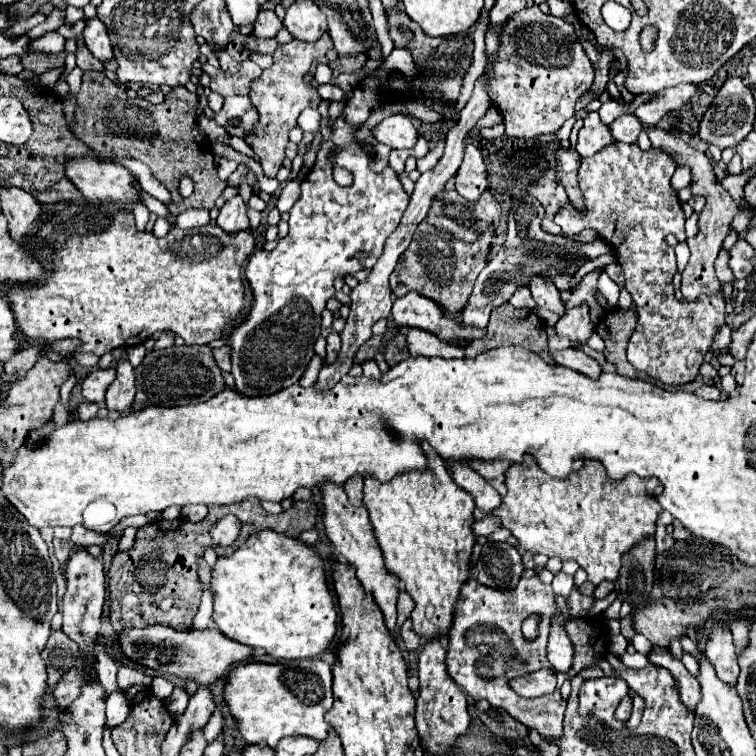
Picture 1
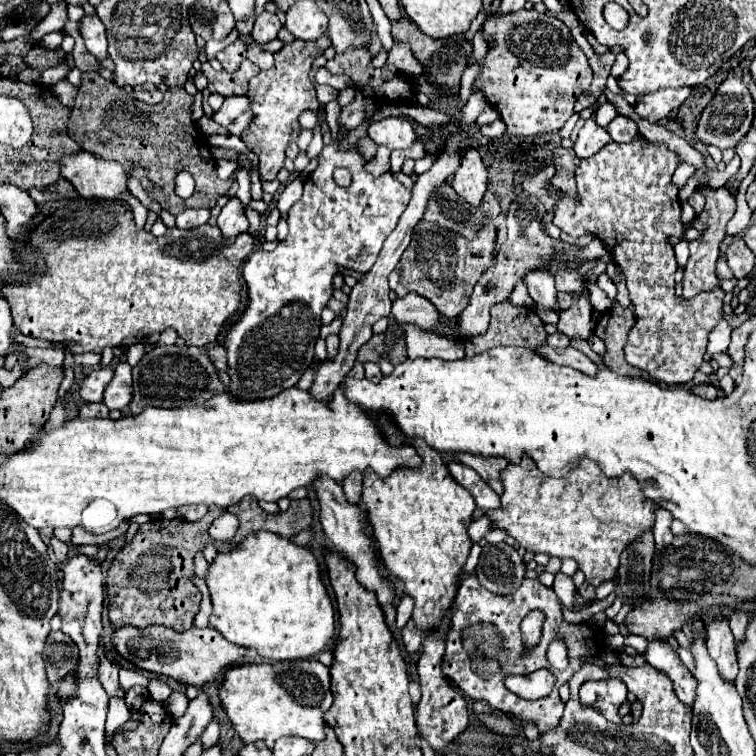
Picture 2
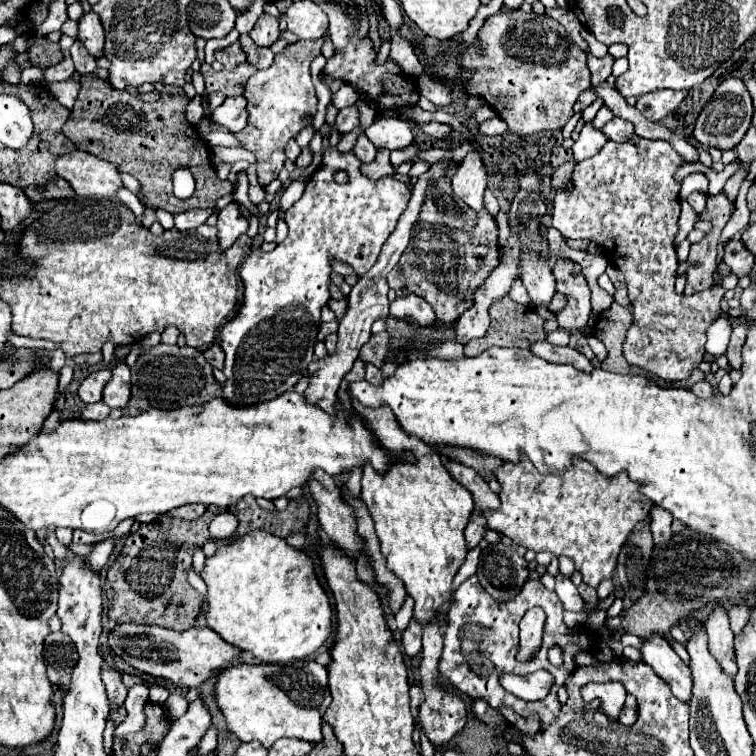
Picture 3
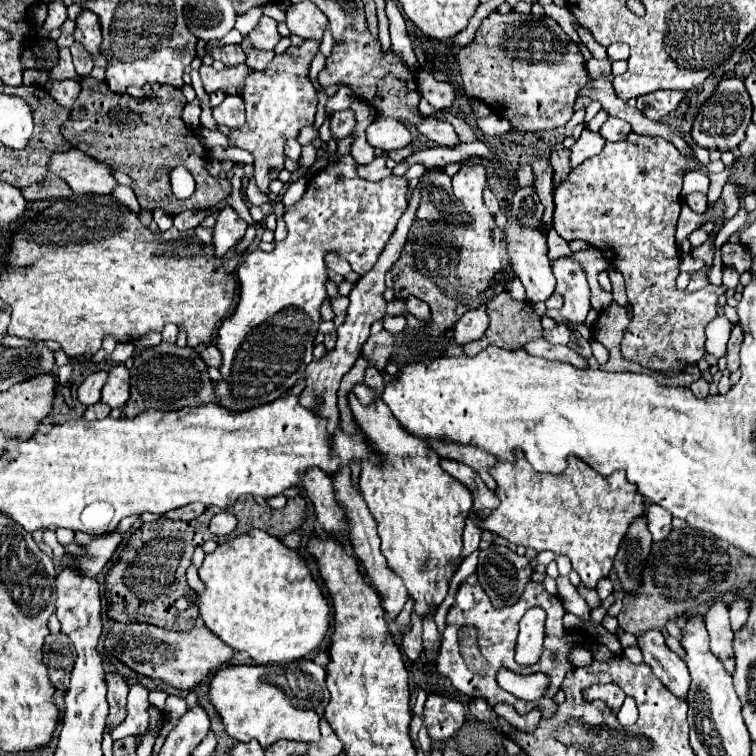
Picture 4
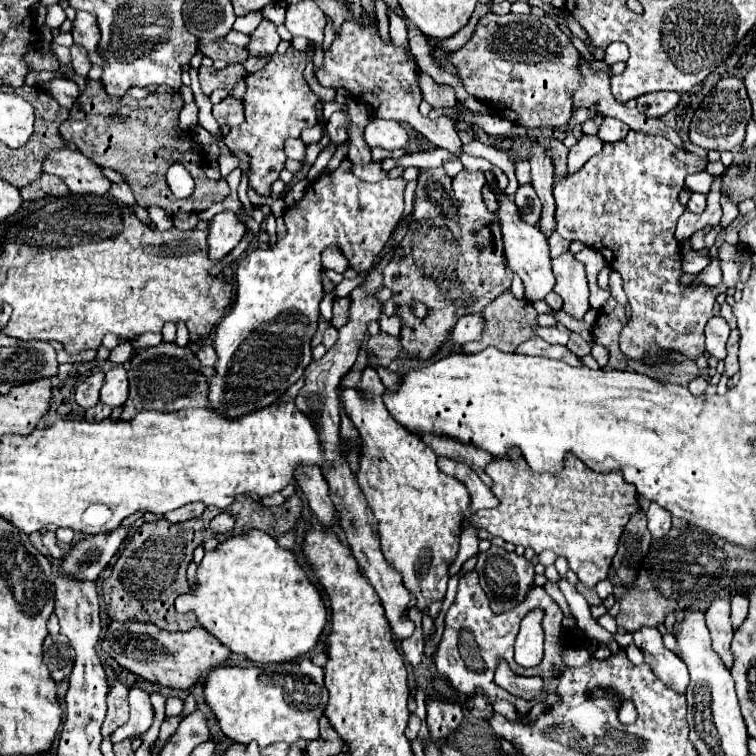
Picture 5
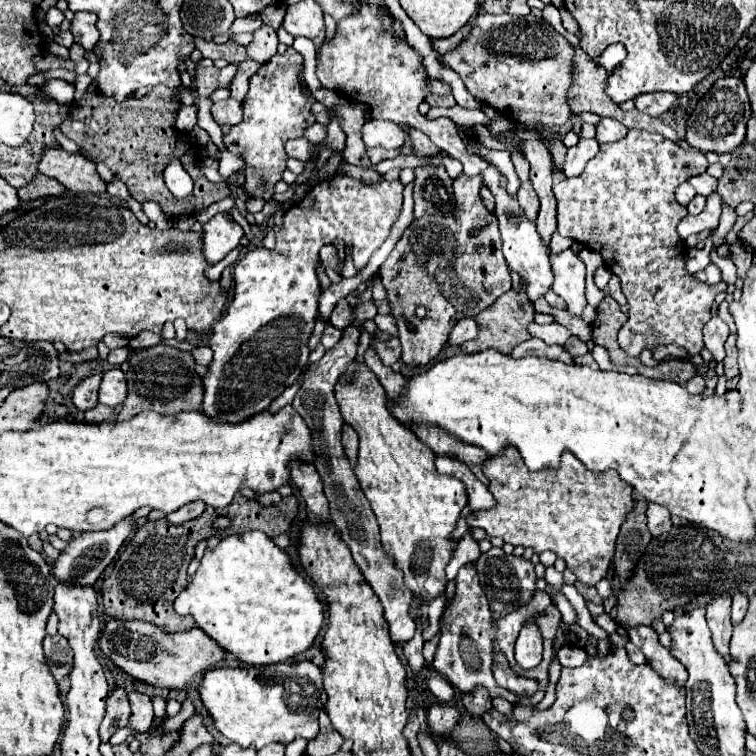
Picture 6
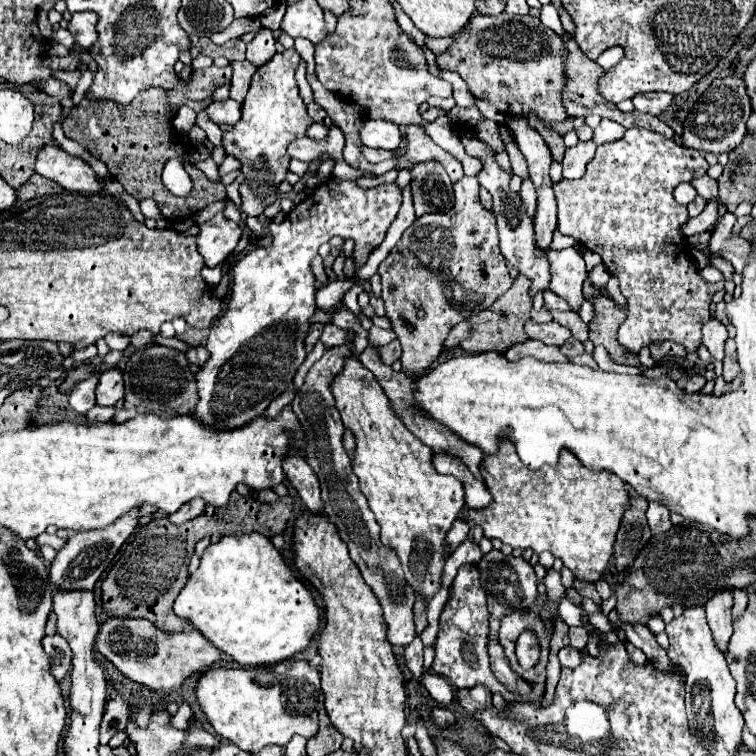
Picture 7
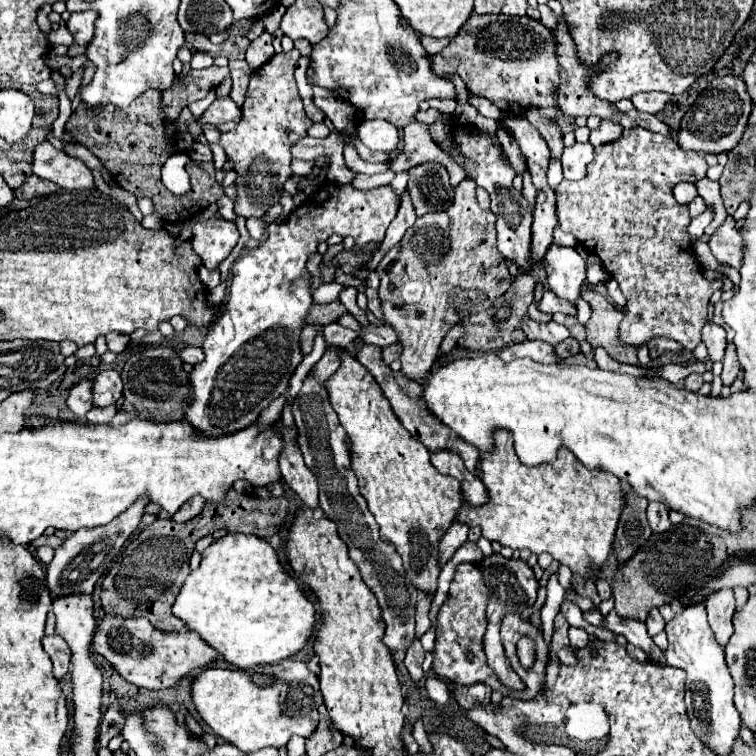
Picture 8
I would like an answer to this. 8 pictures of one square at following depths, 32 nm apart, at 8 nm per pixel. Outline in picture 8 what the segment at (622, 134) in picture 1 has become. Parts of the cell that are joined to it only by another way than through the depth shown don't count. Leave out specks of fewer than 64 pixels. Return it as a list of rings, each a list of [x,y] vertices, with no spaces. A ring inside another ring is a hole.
[[[602,122],[596,130],[592,130],[590,132],[590,138],[588,138],[588,142],[592,144],[592,146],[600,146],[600,144],[606,144],[608,140],[616,140],[616,136],[620,136],[620,132],[622,132],[624,128],[620,128],[618,124],[612,124],[612,122]]]

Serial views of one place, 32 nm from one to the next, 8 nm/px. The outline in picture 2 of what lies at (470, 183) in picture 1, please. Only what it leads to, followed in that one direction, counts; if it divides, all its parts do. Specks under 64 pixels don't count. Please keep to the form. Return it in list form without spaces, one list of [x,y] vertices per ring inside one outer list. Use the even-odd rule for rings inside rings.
[[[468,148],[466,156],[460,162],[460,168],[452,176],[452,188],[460,198],[472,206],[480,206],[482,196],[488,186],[488,172],[478,154],[478,150]]]

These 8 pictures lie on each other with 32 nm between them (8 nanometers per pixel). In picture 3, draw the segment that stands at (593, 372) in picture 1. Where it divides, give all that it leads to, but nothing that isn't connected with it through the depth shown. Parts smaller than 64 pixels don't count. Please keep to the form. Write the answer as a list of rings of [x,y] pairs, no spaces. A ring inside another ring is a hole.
[[[538,340],[538,342],[534,342],[528,350],[534,352],[536,356],[548,360],[548,362],[556,362],[556,364],[570,364],[570,366],[582,370],[582,372],[592,370],[590,360],[588,360],[584,354],[576,352],[574,348],[570,348],[570,346],[552,346],[552,344],[548,344],[546,340]]]

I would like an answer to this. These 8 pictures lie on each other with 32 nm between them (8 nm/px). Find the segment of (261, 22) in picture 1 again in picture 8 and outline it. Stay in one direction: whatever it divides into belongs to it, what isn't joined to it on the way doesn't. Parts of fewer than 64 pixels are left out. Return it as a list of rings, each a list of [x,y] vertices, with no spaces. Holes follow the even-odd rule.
[[[264,32],[262,36],[258,36],[256,40],[252,40],[248,52],[246,52],[246,62],[250,68],[260,68],[262,64],[266,64],[274,54],[272,48],[272,36],[268,32]]]

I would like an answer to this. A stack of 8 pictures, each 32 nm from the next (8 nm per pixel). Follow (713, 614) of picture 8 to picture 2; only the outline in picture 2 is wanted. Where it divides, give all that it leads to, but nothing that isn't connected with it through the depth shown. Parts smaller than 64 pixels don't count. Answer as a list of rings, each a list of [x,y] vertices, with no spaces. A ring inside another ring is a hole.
[[[718,614],[712,618],[712,622],[706,626],[706,644],[708,654],[716,660],[720,674],[726,680],[734,680],[738,672],[736,664],[736,648],[734,648],[734,636],[728,628],[728,618]]]

